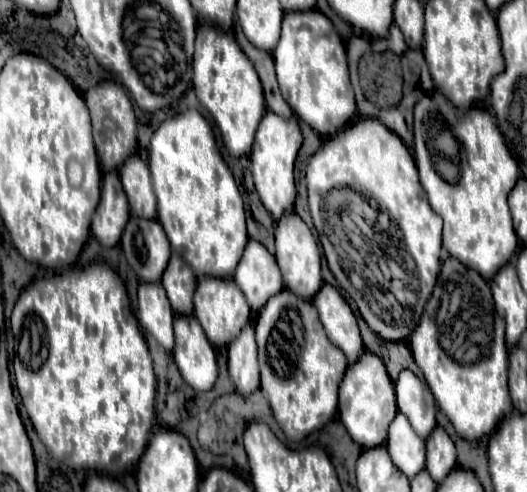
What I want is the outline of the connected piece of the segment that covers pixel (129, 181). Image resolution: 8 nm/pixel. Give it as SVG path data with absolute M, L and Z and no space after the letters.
M140 155L128 157L120 167L120 181L124 185L128 205L134 217L156 217L156 195L152 189L152 177L148 165Z

